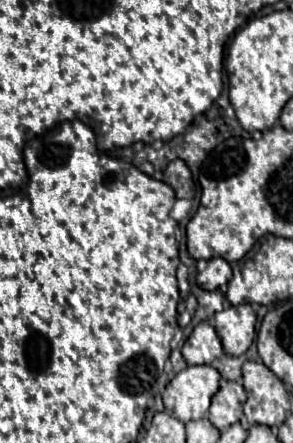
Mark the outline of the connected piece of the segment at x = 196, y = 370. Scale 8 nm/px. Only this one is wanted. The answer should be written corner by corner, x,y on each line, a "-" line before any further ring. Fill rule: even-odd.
189,365
169,381
163,403
181,423
201,419
219,389
219,379
219,371
211,365

